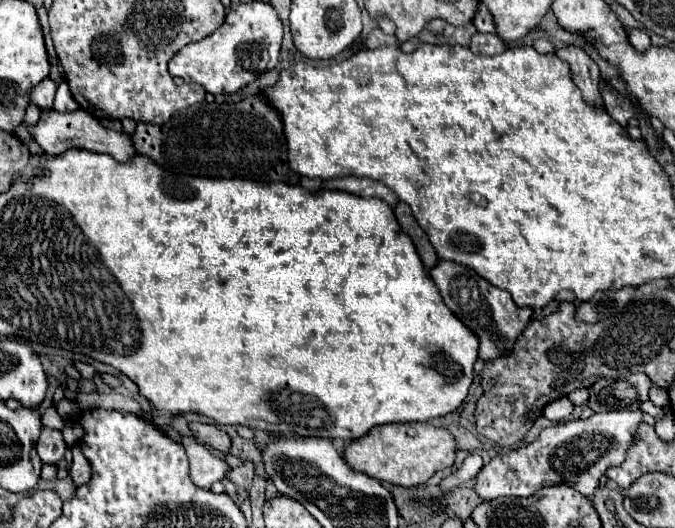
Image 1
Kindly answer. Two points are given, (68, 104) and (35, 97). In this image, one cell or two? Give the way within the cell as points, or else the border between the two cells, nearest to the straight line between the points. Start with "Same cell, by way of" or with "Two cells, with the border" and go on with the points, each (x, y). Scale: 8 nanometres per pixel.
Two cells, with the border (50, 109), (53, 105), (55, 95), (59, 87), (58, 85)

